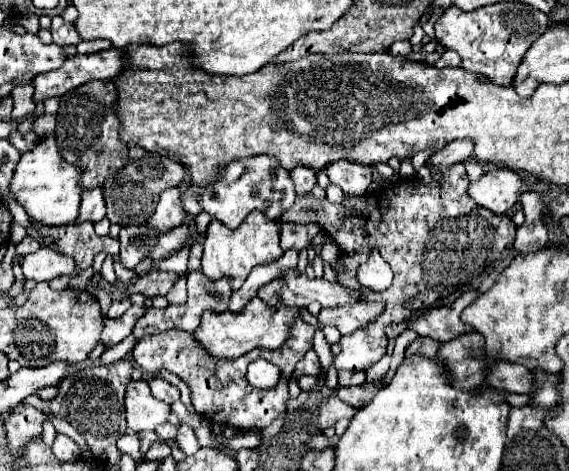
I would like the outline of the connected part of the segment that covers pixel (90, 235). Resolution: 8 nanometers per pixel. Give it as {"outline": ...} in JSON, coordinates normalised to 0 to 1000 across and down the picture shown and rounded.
{"outline":[[[163,473],[149,478],[107,478],[93,486],[79,486],[76,478],[65,478],[65,495],[72,503],[93,507],[100,520],[100,533],[125,546],[132,554],[135,571],[153,571],[163,558],[163,546],[178,533],[209,541],[209,512],[195,503],[174,503],[163,490]]]}

